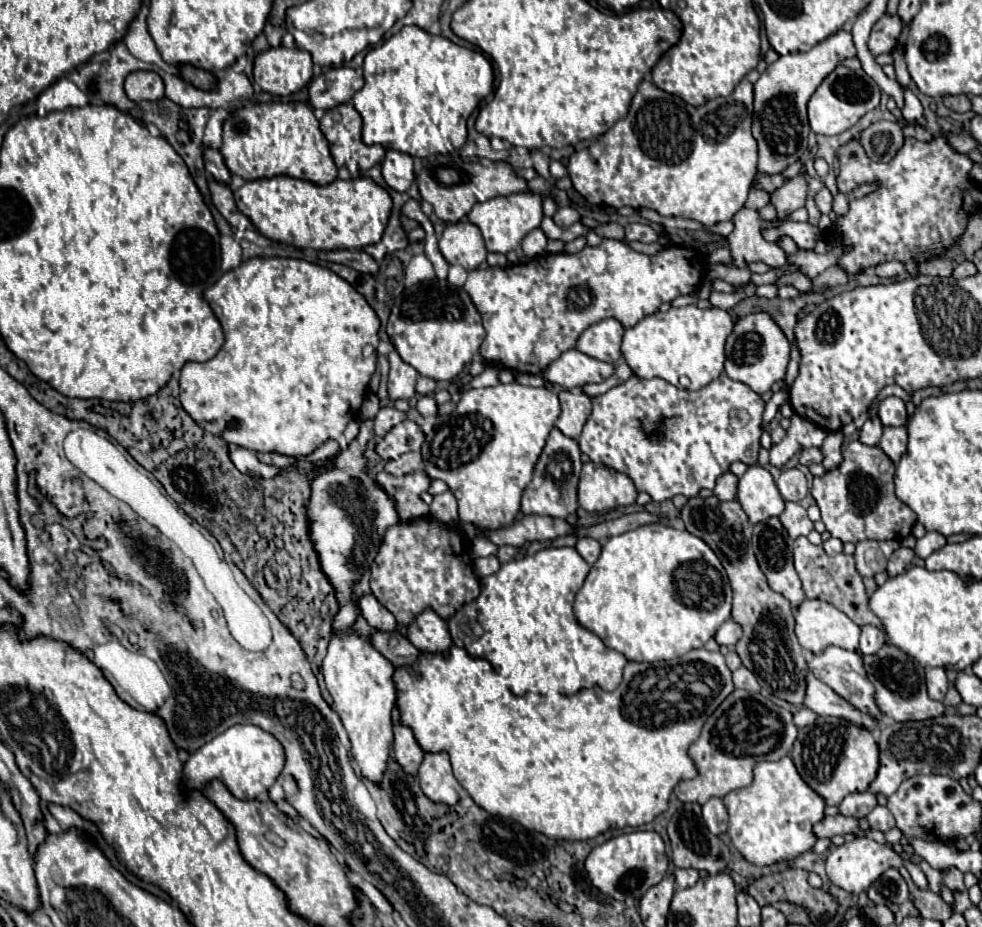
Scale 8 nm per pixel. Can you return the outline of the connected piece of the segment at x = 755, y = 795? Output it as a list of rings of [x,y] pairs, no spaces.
[[[791,757],[761,761],[753,769],[753,783],[723,797],[729,811],[729,837],[735,849],[753,865],[765,867],[777,861],[791,861],[813,847],[811,827],[823,819],[825,801],[799,777]]]

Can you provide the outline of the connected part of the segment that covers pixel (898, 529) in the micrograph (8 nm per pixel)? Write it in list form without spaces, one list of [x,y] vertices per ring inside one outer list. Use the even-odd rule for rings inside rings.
[[[851,441],[843,451],[843,463],[813,479],[811,495],[821,509],[821,521],[831,537],[841,539],[843,543],[909,537],[917,517],[903,501],[897,499],[893,477],[895,465],[879,447],[867,447],[859,441]]]

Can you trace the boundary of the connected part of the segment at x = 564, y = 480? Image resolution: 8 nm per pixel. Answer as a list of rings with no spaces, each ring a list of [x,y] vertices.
[[[553,427],[535,467],[533,467],[533,479],[523,491],[521,499],[521,511],[525,515],[549,515],[549,517],[569,517],[577,511],[577,483],[581,473],[581,449],[575,439],[563,435],[557,427]]]

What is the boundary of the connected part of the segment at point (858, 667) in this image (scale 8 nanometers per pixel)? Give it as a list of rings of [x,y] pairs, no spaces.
[[[827,647],[823,653],[809,657],[809,671],[819,681],[823,681],[825,685],[829,685],[845,701],[849,701],[851,705],[855,705],[859,711],[871,713],[873,717],[883,719],[883,715],[879,713],[879,709],[875,705],[875,699],[873,699],[873,691],[875,689],[871,689],[871,681],[867,681],[867,675],[863,673],[863,663],[861,663],[859,653],[845,651],[845,649],[839,649],[839,647]]]

